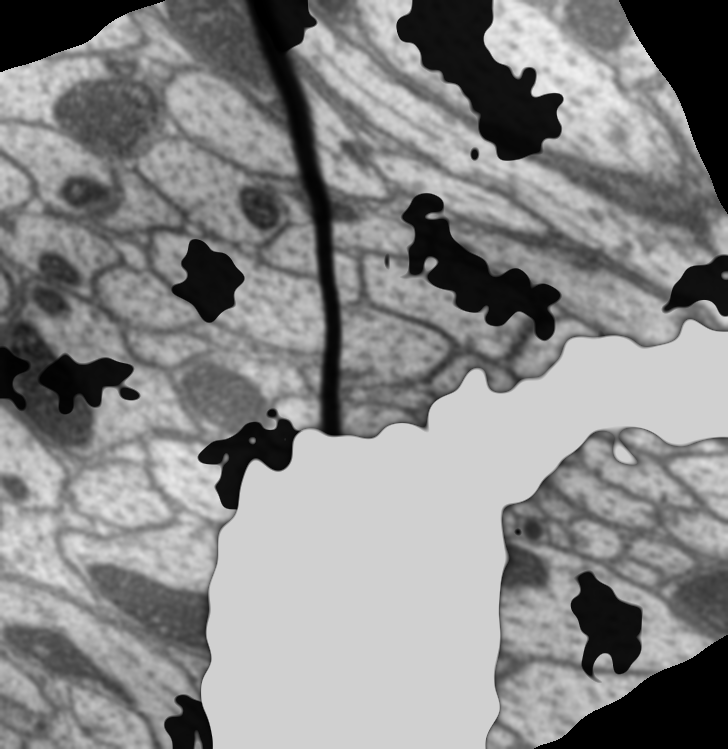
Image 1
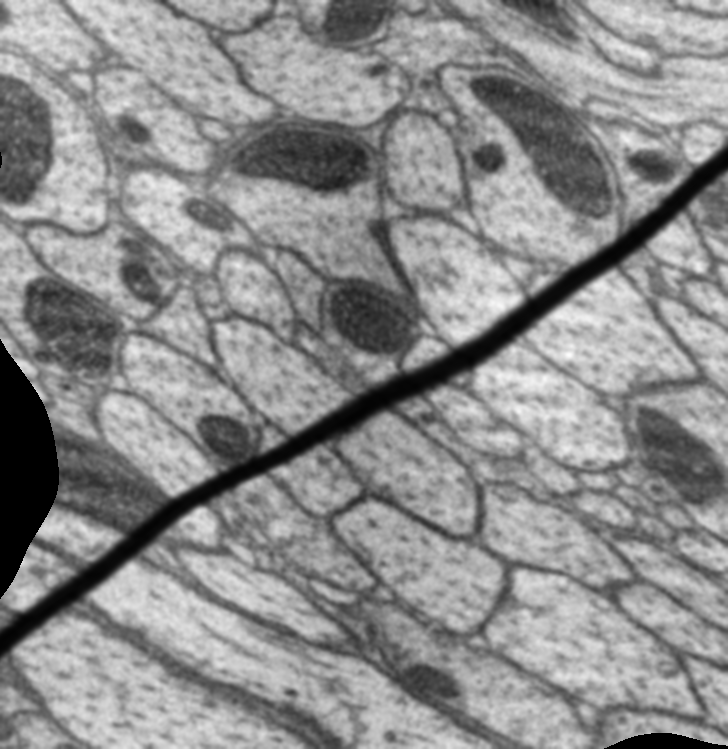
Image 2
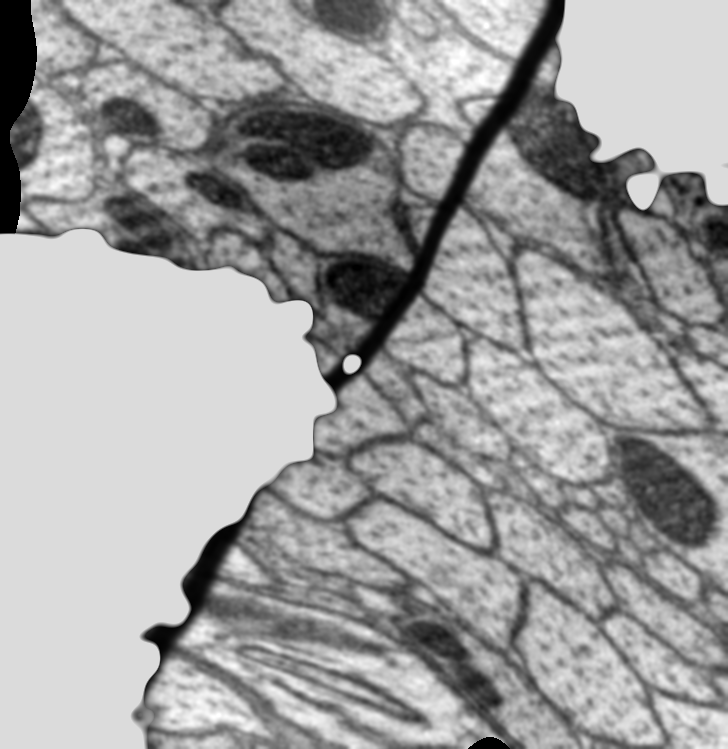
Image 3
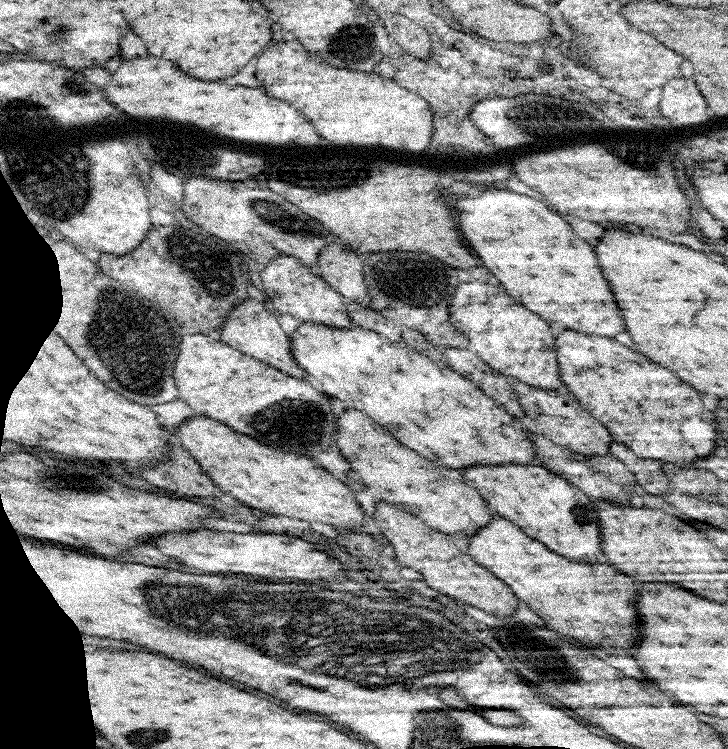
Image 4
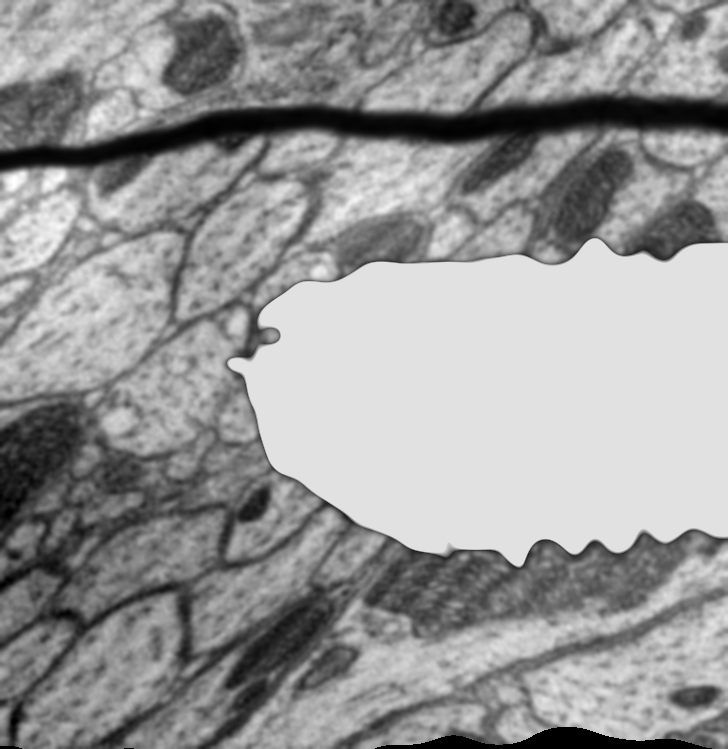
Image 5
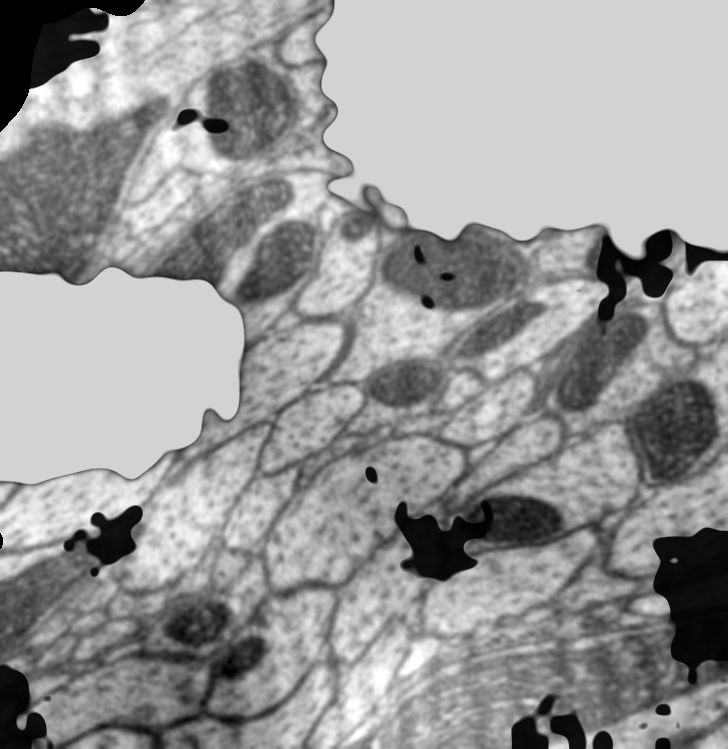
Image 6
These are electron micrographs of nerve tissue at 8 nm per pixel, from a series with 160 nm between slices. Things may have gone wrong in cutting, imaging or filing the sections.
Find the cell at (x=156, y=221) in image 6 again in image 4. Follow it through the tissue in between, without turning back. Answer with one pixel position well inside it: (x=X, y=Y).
(x=682, y=103)

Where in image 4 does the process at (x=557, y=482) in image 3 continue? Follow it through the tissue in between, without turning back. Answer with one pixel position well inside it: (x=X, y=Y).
(x=649, y=474)

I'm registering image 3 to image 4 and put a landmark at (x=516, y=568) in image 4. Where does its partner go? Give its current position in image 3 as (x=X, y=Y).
(x=445, y=574)

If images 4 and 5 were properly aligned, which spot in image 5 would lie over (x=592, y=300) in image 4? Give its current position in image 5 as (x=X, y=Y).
(x=217, y=265)

